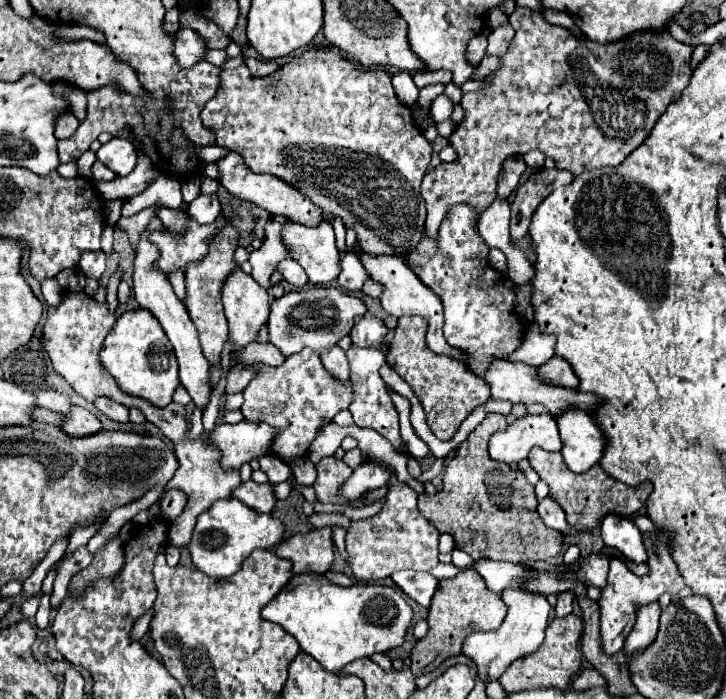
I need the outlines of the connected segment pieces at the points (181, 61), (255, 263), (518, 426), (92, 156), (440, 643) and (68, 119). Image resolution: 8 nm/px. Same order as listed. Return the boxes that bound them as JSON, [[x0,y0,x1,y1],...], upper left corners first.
[[172,29,206,67],[248,217,288,289],[490,413,562,463],[78,151,96,179],[410,571,508,675],[56,113,78,139]]

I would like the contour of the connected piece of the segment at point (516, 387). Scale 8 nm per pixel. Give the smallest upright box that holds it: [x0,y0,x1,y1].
[482,357,598,415]

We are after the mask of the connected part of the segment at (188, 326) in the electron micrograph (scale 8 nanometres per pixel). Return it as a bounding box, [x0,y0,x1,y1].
[134,219,212,407]

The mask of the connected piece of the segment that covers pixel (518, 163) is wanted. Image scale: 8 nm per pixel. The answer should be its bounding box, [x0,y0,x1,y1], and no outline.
[498,155,526,199]

